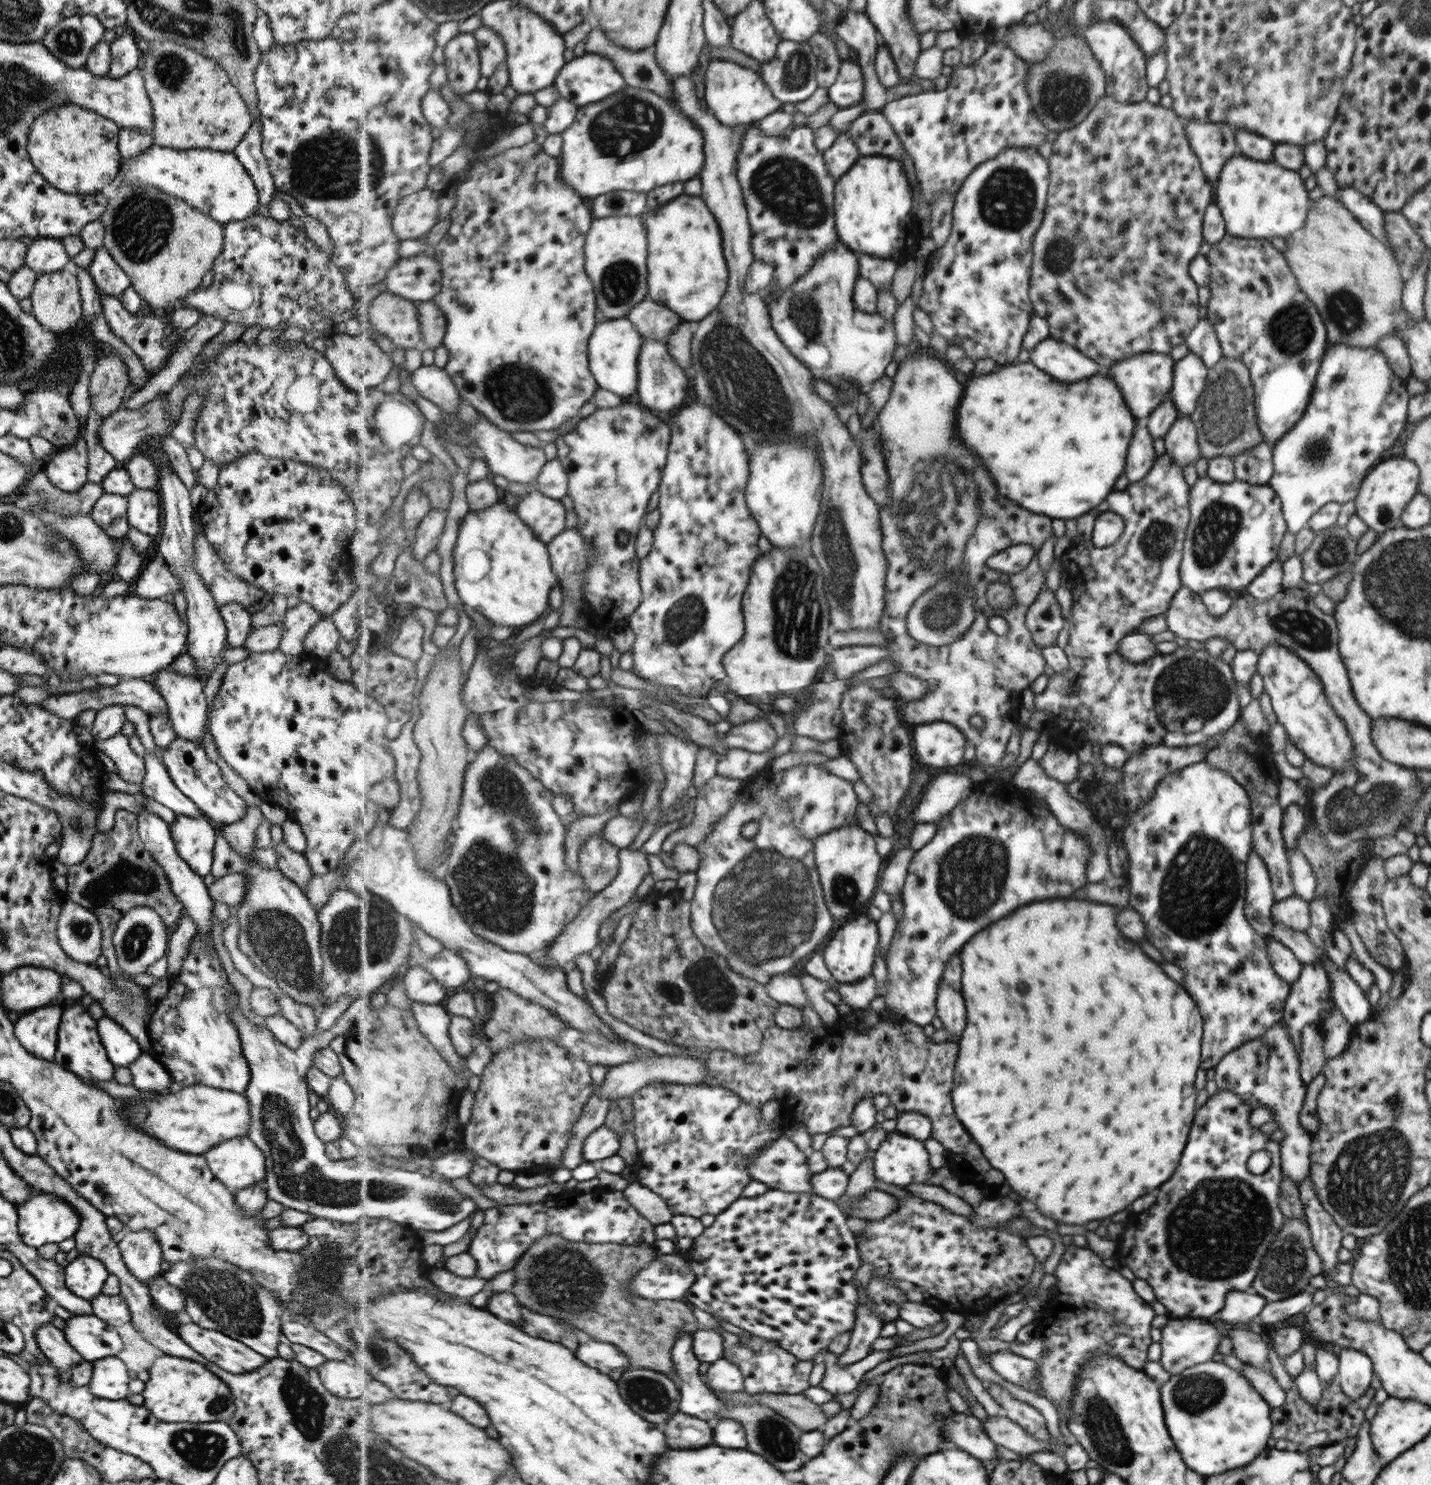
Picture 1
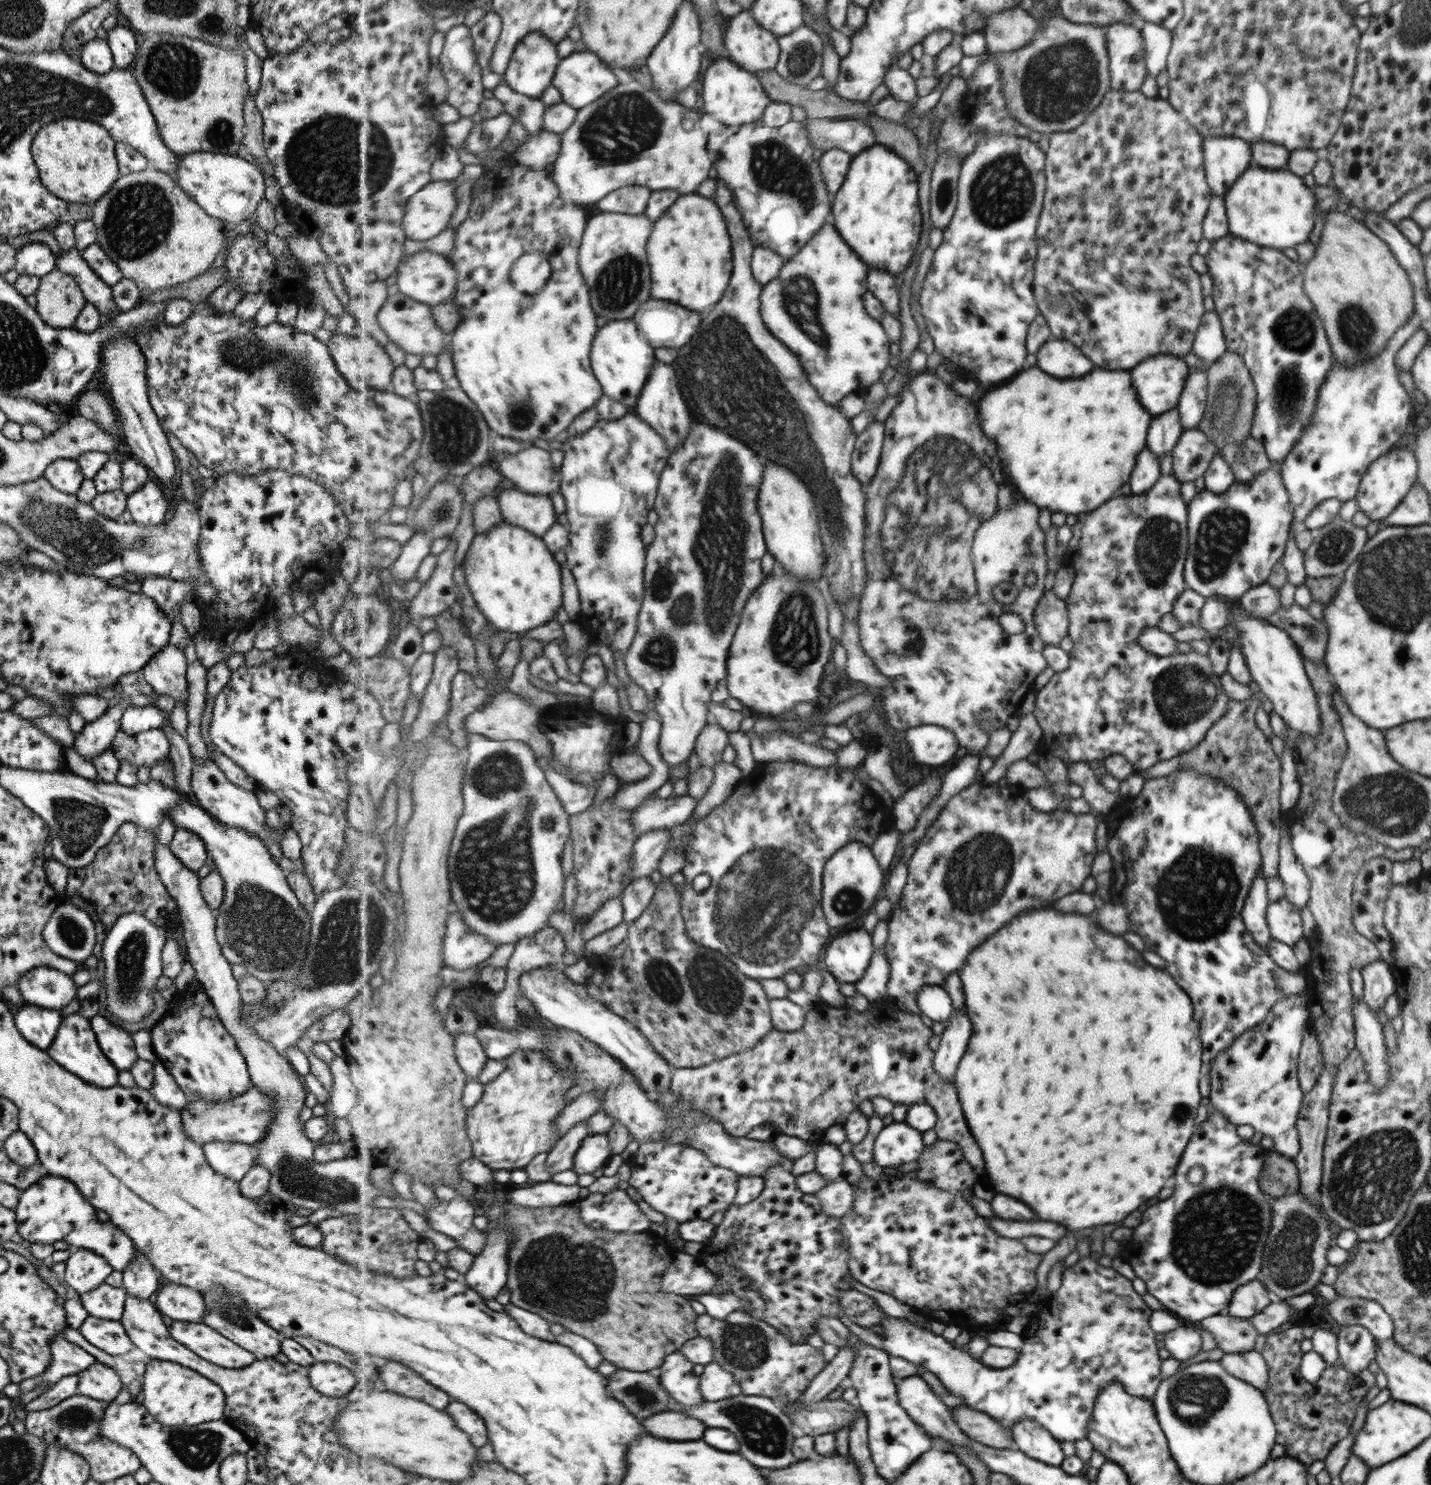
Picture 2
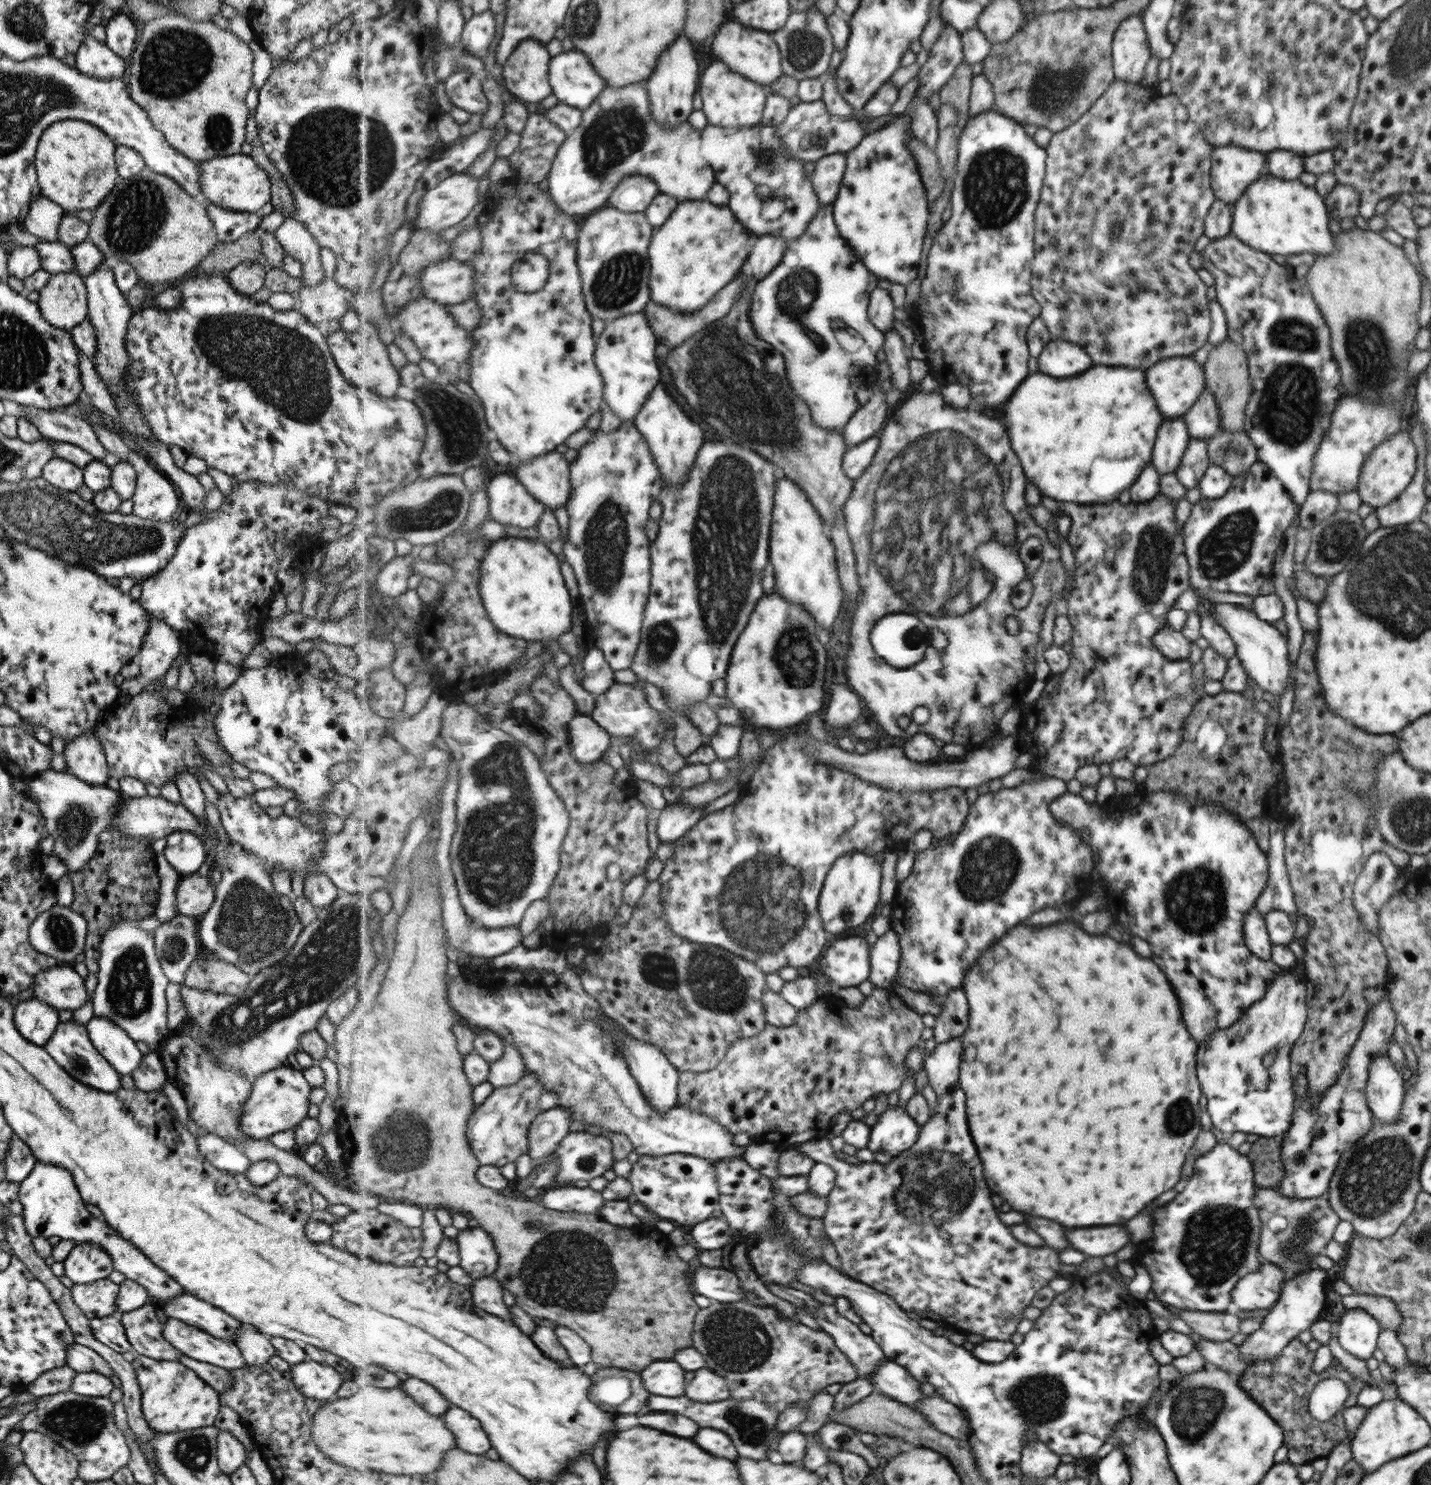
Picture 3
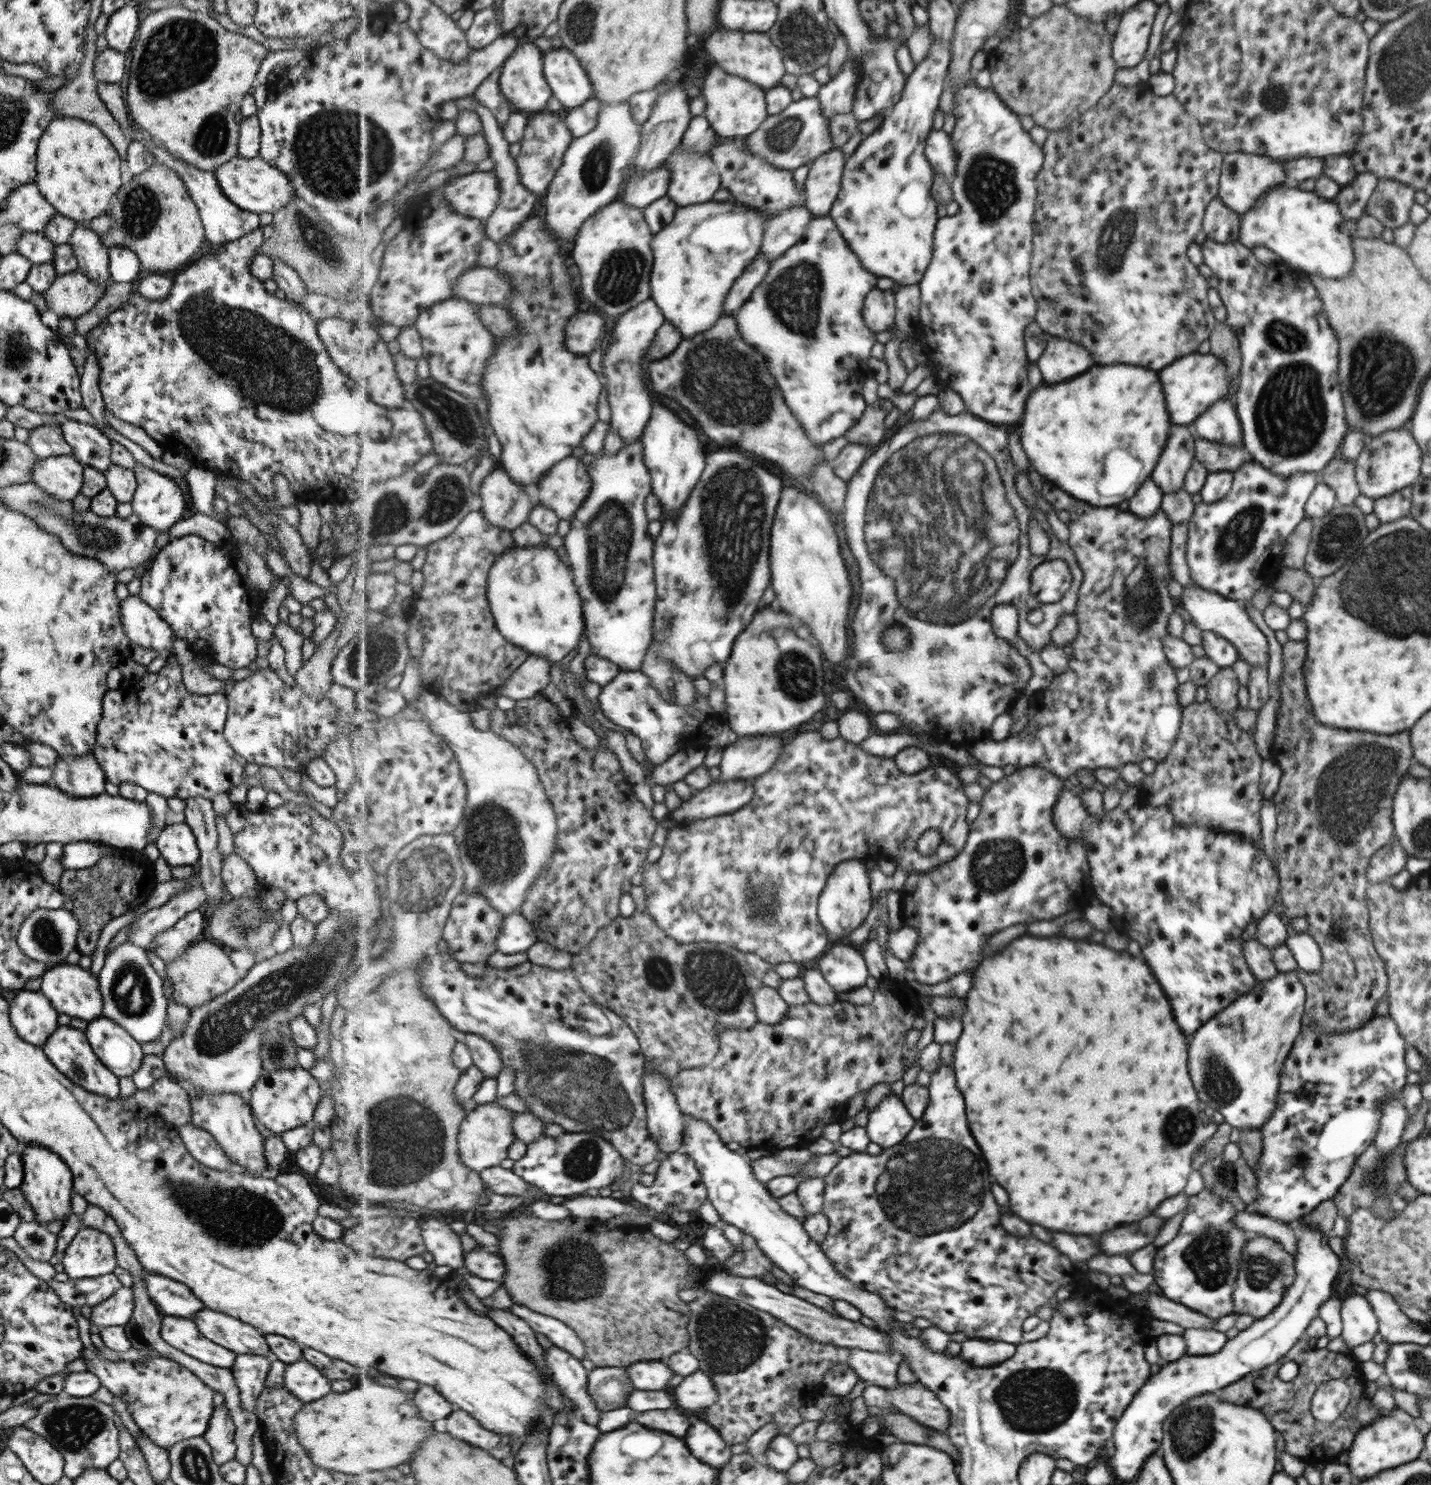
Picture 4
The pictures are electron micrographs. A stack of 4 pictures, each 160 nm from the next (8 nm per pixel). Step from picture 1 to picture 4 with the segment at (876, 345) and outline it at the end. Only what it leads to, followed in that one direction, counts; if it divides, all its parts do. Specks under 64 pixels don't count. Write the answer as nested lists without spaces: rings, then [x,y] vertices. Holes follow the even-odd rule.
[[[814,216],[803,238],[772,262],[765,280],[734,313],[743,340],[765,356],[793,415],[800,420],[808,438],[817,444],[846,435],[868,408],[863,389],[865,380],[875,374],[869,360],[877,338],[876,332],[867,326],[863,309],[867,295],[877,289],[877,282],[878,276],[867,270],[859,255],[849,248],[835,219]]]

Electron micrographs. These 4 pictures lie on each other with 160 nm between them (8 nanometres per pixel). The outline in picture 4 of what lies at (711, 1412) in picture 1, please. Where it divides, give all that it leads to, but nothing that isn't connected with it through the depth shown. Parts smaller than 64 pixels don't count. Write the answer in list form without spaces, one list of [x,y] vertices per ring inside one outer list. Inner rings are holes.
[[[661,1360],[634,1362],[627,1367],[627,1375],[637,1390],[660,1391],[672,1390],[667,1386],[676,1374],[666,1360]]]

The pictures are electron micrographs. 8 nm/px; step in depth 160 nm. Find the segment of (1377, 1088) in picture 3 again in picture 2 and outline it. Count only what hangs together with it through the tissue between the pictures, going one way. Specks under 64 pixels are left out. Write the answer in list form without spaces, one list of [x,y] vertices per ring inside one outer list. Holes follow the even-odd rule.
[[[1362,1001],[1354,1004],[1352,1015],[1355,1018],[1357,1040],[1355,1048],[1362,1055],[1365,1062],[1366,1074],[1372,1086],[1384,1086],[1388,1083],[1389,1073],[1386,1061],[1386,1047],[1383,1045],[1382,1024],[1378,1021],[1376,1013],[1367,1008]]]

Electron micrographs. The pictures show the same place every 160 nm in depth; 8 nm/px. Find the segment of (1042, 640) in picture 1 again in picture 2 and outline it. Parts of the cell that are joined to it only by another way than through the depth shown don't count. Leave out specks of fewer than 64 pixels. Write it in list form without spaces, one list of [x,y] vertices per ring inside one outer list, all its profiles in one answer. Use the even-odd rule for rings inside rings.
[[[1045,591],[1034,608],[1034,626],[1045,645],[1057,645],[1067,636],[1068,614],[1066,604],[1057,595]]]

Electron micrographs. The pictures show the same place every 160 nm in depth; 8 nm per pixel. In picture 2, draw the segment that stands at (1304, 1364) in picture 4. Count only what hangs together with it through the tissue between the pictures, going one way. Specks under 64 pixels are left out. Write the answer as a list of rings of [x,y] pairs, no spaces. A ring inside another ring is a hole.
[[[1300,1325],[1287,1328],[1287,1330],[1279,1332],[1278,1334],[1267,1335],[1263,1352],[1261,1356],[1267,1365],[1267,1389],[1261,1391],[1265,1396],[1266,1402],[1269,1404],[1270,1414],[1274,1417],[1274,1425],[1278,1427],[1277,1442],[1285,1447],[1284,1455],[1299,1462],[1310,1465],[1315,1460],[1323,1460],[1330,1453],[1330,1450],[1348,1433],[1349,1426],[1355,1414],[1357,1404],[1363,1399],[1373,1376],[1367,1374],[1365,1376],[1365,1384],[1361,1386],[1358,1384],[1355,1388],[1351,1386],[1351,1380],[1354,1378],[1345,1370],[1341,1368],[1342,1364],[1339,1362],[1326,1365],[1325,1370],[1317,1382],[1313,1384],[1302,1379],[1299,1372],[1299,1365],[1301,1363],[1302,1352],[1300,1350],[1300,1343],[1304,1340],[1302,1336],[1302,1328]]]

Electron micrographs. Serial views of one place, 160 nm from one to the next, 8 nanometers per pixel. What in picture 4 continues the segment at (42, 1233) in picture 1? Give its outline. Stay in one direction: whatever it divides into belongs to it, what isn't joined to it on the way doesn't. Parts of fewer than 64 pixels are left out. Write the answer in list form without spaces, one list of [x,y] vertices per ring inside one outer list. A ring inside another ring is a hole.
[[[20,1144],[20,1157],[22,1158],[22,1183],[18,1186],[25,1200],[30,1202],[35,1211],[35,1222],[46,1226],[51,1220],[60,1220],[61,1224],[72,1213],[69,1199],[72,1190],[72,1174],[67,1165],[52,1153],[47,1147],[41,1145]],[[144,1270],[142,1279],[148,1297],[162,1316],[191,1319],[195,1312],[204,1308],[203,1303],[180,1282]]]

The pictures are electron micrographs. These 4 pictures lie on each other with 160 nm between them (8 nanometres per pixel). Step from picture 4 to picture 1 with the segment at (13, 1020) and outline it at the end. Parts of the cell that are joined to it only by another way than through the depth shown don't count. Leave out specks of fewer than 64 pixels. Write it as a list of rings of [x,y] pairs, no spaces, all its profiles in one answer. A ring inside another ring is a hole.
[[[56,1006],[41,1007],[22,1013],[13,1022],[14,1037],[29,1054],[53,1061],[61,1013],[62,1010]]]

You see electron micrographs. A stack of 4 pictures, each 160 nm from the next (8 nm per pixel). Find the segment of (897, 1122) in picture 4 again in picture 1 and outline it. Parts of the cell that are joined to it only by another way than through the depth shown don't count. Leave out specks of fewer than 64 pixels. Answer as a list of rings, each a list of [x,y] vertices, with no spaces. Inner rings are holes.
[[[891,1131],[874,1152],[876,1178],[899,1188],[931,1181],[933,1169],[922,1140]]]

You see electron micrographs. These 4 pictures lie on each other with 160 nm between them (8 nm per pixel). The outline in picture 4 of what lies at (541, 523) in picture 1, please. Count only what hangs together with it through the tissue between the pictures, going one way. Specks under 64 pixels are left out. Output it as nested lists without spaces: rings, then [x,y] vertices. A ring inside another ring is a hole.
[[[502,467],[496,468],[491,474],[488,474],[484,481],[480,496],[482,511],[491,524],[507,530],[515,530],[530,520],[531,511],[537,505],[535,492],[514,482],[514,479]]]

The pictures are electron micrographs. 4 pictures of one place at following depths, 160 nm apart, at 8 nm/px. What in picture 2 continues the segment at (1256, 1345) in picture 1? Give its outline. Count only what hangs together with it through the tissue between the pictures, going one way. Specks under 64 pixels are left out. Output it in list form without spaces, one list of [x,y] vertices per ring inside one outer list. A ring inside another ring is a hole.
[[[1227,1314],[1207,1316],[1199,1320],[1201,1329],[1213,1337],[1216,1348],[1227,1354],[1241,1354],[1253,1350],[1257,1330],[1247,1319],[1229,1317]]]

